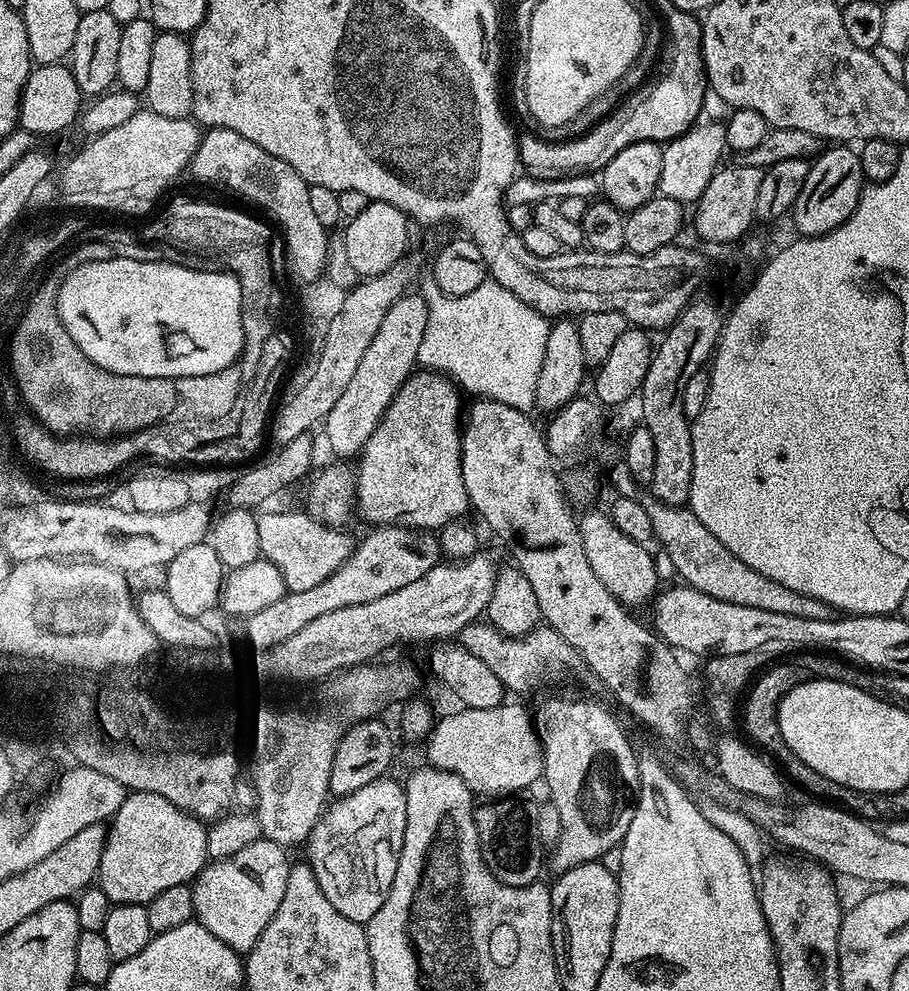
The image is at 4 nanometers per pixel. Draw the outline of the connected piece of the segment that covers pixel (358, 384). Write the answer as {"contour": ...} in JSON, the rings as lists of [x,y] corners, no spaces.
{"contour":[[[412,295],[399,296],[390,306],[390,310],[386,310],[386,318],[382,318],[382,326],[378,326],[374,342],[370,342],[362,362],[358,362],[356,373],[346,385],[342,398],[338,398],[334,410],[330,410],[328,419],[323,421],[322,429],[328,435],[329,446],[340,455],[337,457],[359,457],[364,451],[364,443],[372,437],[374,430],[378,430],[380,420],[396,397],[396,391],[408,381],[408,377],[413,375],[417,367],[418,345],[426,331],[428,306],[423,295]]]}

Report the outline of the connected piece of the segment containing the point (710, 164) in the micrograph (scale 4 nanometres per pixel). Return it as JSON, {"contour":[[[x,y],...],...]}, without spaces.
{"contour":[[[697,122],[680,136],[667,141],[663,145],[662,174],[656,183],[659,195],[674,198],[674,202],[685,206],[695,205],[702,198],[702,190],[710,186],[710,178],[714,178],[720,160],[726,153],[726,130],[720,122]]]}

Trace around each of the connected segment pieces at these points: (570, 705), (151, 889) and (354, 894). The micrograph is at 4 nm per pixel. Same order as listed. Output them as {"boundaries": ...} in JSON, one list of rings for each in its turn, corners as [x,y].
{"boundaries":[[[[552,696],[549,700],[544,700],[541,702],[537,708],[534,708],[534,723],[540,734],[540,746],[544,749],[544,774],[542,777],[543,783],[548,783],[548,788],[552,791],[552,796],[550,796],[550,803],[554,806],[558,806],[558,818],[562,818],[562,834],[558,838],[558,842],[556,843],[556,847],[551,849],[550,852],[550,868],[553,868],[553,873],[559,874],[565,872],[566,870],[570,870],[574,866],[578,866],[579,864],[591,864],[593,862],[599,861],[601,858],[604,858],[604,855],[607,854],[608,851],[619,849],[620,843],[624,841],[624,835],[626,834],[626,830],[630,830],[630,821],[634,818],[634,810],[636,809],[636,799],[640,796],[640,775],[638,774],[638,766],[640,765],[640,756],[638,752],[635,752],[632,749],[632,744],[628,741],[628,736],[624,733],[624,728],[622,725],[616,721],[616,716],[611,712],[610,709],[607,708],[604,704],[599,704],[596,700],[587,700],[584,696]]],[[[129,791],[106,828],[98,887],[112,905],[147,905],[169,886],[191,885],[209,863],[205,823],[159,794]]],[[[381,778],[370,782],[370,786],[362,786],[362,790],[356,790],[354,794],[339,797],[335,802],[329,803],[306,841],[306,863],[314,870],[314,878],[318,878],[322,894],[326,894],[338,914],[346,914],[346,918],[363,925],[367,925],[368,920],[378,914],[378,910],[382,910],[382,902],[386,902],[390,894],[406,834],[404,784],[388,779]]]]}

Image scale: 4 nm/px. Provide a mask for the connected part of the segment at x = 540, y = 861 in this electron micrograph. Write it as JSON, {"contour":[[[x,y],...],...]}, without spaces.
{"contour":[[[492,798],[475,809],[478,842],[486,866],[506,886],[526,886],[541,879],[540,871],[546,868],[546,849],[538,838],[536,813],[520,801],[520,798]]]}

